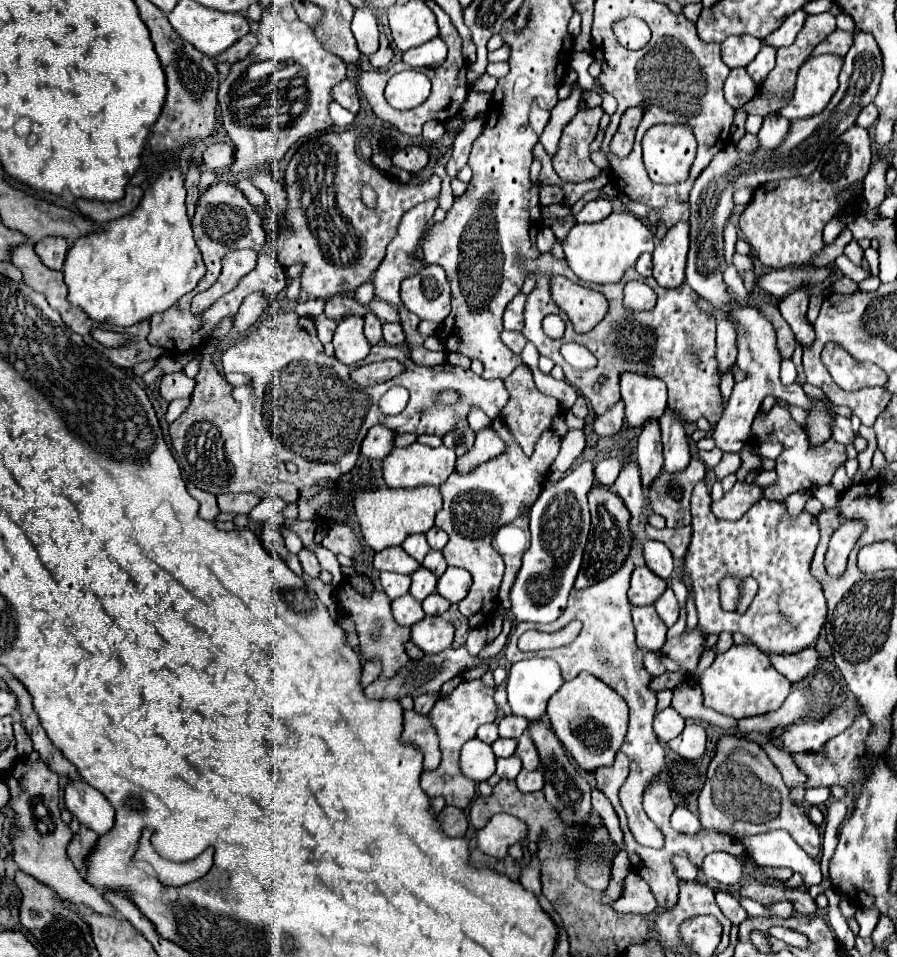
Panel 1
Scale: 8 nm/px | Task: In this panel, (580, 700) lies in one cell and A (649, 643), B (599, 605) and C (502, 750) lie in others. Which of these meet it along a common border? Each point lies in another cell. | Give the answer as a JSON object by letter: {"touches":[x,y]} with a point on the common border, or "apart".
{"A":"apart","B":{"touches":[615,692]},"C":"apart"}

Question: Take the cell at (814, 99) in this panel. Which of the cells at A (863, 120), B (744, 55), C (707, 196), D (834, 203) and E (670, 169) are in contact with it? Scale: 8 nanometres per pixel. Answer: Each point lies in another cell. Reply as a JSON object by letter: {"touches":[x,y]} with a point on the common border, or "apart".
{"A":"apart","B":"apart","C":{"touches":[829,101]},"D":"apart","E":"apart"}

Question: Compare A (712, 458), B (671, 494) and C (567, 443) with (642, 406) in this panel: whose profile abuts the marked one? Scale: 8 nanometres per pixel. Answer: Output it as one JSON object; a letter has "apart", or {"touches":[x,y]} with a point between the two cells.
{"A":"apart","B":"apart","C":"apart"}

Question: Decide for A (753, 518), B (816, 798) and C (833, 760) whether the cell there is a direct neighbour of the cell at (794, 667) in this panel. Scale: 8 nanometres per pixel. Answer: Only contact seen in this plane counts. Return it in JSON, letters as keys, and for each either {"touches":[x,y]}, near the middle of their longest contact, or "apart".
{"A":{"touches":[791,653]},"B":"apart","C":"apart"}

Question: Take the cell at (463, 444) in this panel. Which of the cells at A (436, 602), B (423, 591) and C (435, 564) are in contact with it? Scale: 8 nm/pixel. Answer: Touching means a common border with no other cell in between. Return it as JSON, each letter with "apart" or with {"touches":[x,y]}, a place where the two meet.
{"A":"apart","B":"apart","C":"apart"}

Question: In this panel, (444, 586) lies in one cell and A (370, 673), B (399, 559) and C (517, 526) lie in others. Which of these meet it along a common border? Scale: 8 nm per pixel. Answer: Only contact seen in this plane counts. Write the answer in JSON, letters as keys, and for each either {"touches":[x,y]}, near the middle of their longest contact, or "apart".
{"A":"apart","B":"apart","C":"apart"}

